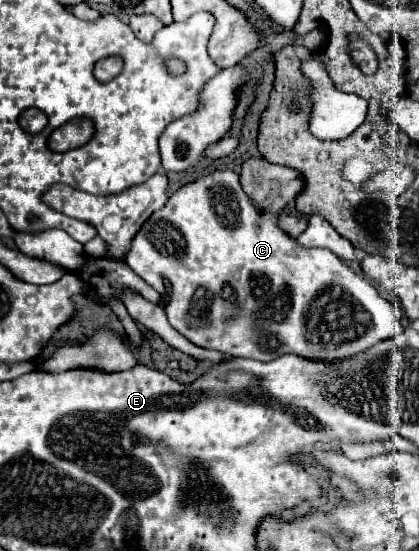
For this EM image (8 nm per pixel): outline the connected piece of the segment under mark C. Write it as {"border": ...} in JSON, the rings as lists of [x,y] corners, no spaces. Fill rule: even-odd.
{"border":[[[215,170],[207,176],[197,178],[191,184],[181,186],[175,194],[171,194],[169,202],[157,210],[153,216],[149,216],[149,220],[145,220],[145,224],[141,226],[141,230],[137,232],[137,236],[133,238],[133,244],[129,246],[129,252],[125,252],[125,262],[145,280],[149,282],[155,290],[161,290],[163,296],[167,296],[167,304],[165,304],[165,312],[167,312],[167,320],[169,324],[183,334],[189,342],[193,342],[195,346],[201,348],[209,348],[209,350],[219,350],[223,354],[229,356],[245,356],[245,358],[255,358],[255,360],[273,360],[281,354],[287,352],[295,352],[301,354],[305,358],[319,358],[319,360],[341,360],[347,356],[353,356],[365,348],[369,348],[371,344],[375,344],[377,340],[387,340],[387,338],[395,338],[401,332],[401,320],[399,320],[399,312],[385,300],[379,296],[379,292],[361,276],[357,276],[343,260],[339,260],[331,250],[327,248],[307,248],[301,246],[297,242],[297,238],[289,236],[283,228],[279,228],[277,224],[277,214],[265,212],[261,208],[257,208],[255,202],[251,202],[251,198],[243,192],[241,184],[239,184],[239,174],[233,170]],[[165,282],[171,284],[171,290],[167,290]],[[323,292],[323,304],[315,304],[317,296]]]}

